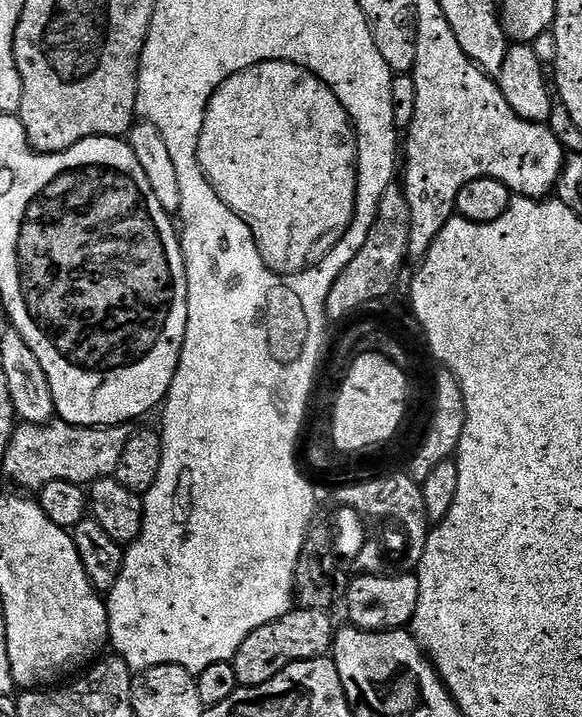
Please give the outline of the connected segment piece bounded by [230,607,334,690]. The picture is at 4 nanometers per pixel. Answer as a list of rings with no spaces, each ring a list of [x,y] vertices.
[[[301,607],[299,610],[287,612],[282,618],[270,622],[266,626],[258,626],[238,646],[230,663],[234,666],[236,683],[241,689],[260,688],[269,684],[286,666],[303,660],[319,660],[329,655],[334,639],[331,615],[313,608]]]

